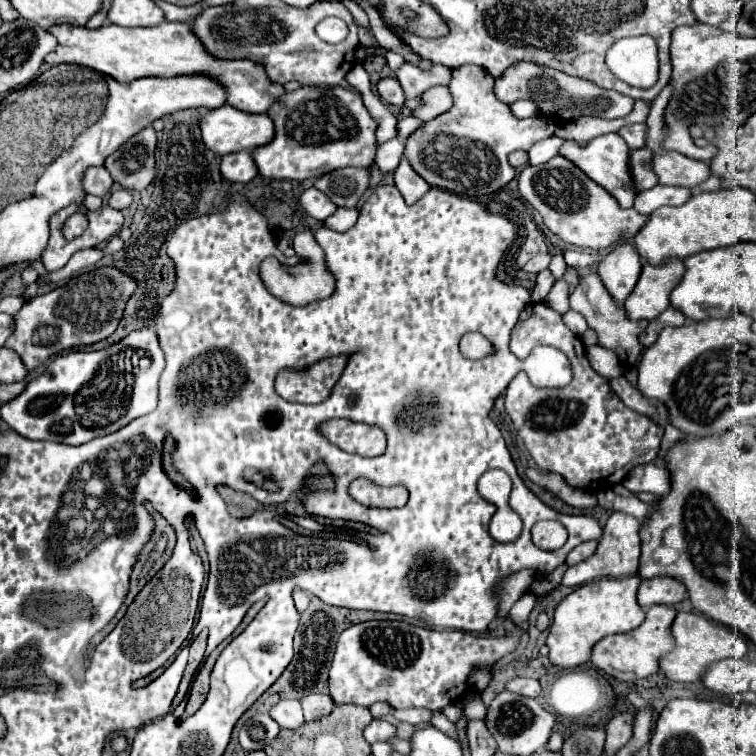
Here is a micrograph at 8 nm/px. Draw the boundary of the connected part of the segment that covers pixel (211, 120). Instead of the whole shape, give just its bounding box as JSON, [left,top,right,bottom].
[201,105,273,155]

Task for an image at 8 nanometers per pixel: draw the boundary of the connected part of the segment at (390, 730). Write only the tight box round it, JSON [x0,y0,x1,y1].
[365,719,395,743]

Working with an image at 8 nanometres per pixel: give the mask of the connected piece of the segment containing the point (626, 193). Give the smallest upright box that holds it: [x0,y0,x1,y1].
[559,133,637,209]

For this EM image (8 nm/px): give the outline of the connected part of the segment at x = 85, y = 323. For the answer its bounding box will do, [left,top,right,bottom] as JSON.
[5,267,137,371]

